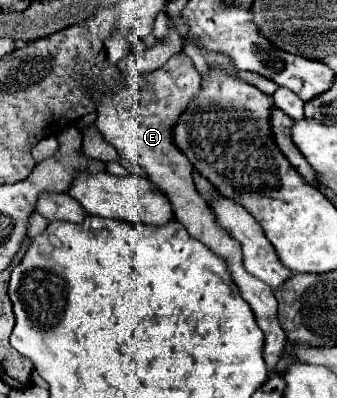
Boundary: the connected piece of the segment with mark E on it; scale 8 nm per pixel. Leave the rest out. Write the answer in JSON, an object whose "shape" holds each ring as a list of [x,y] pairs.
{"shape":[[[179,52],[171,56],[157,72],[153,74],[141,74],[134,69],[134,60],[129,59],[129,70],[121,72],[124,80],[123,88],[111,96],[97,96],[99,106],[97,106],[97,128],[103,134],[103,138],[115,146],[115,150],[131,160],[137,166],[143,166],[147,170],[149,180],[169,198],[175,218],[187,228],[187,232],[207,244],[215,254],[227,260],[229,270],[233,274],[235,284],[241,288],[241,296],[245,302],[249,302],[251,310],[255,312],[259,328],[265,332],[265,364],[267,372],[273,374],[277,362],[283,358],[283,350],[287,346],[285,332],[281,330],[277,322],[277,300],[273,296],[273,290],[261,282],[259,278],[251,276],[241,262],[241,248],[235,240],[229,238],[225,230],[221,230],[215,224],[215,218],[209,210],[209,204],[197,194],[191,172],[193,164],[189,158],[175,146],[173,140],[173,130],[179,122],[179,116],[185,112],[189,102],[201,92],[201,74],[195,70],[193,60],[185,54]]]}

